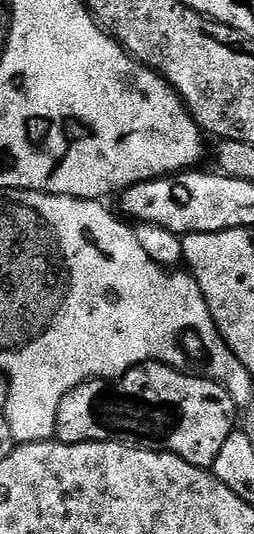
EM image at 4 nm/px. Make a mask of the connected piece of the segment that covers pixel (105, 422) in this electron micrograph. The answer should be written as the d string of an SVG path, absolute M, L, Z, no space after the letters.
M149 361L132 367L119 379L94 379L78 385L73 391L66 393L66 397L62 397L62 405L58 405L55 438L61 443L90 443L107 440L108 431L121 431L124 435L141 435L148 442L145 444L149 448L163 448L190 465L211 468L226 442L226 437L230 437L230 433L237 430L238 408L230 393L215 379L199 379L196 375L183 375L184 373L167 363Z

